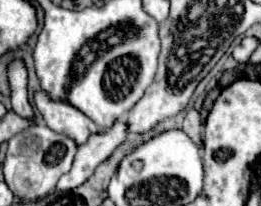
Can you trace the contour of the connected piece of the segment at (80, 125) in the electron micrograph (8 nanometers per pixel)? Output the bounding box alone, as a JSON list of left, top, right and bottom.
[35,90,101,146]

